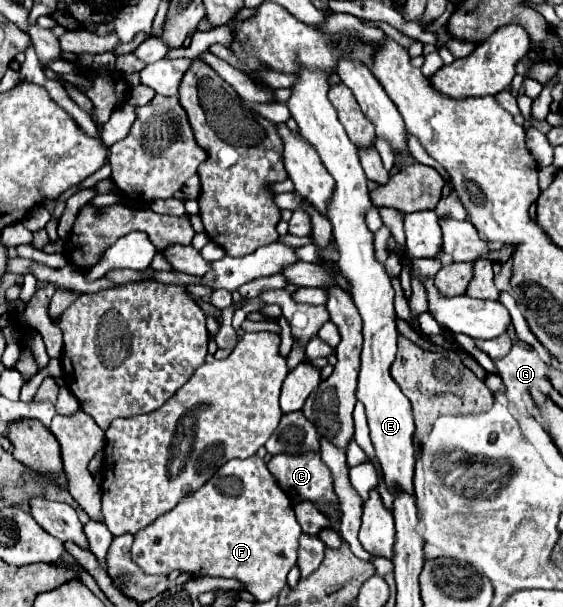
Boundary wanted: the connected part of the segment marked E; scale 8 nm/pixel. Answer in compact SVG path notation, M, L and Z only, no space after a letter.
M298 69L296 73L298 83L290 87L292 95L288 99L288 109L292 113L292 119L298 123L300 133L304 139L308 139L314 149L318 151L324 167L336 181L336 191L330 201L330 223L332 223L332 235L340 249L340 261L338 267L342 275L348 279L352 287L352 299L363 320L362 334L364 338L360 379L358 379L358 391L356 399L364 403L368 427L370 427L370 439L376 449L376 457L382 465L384 481L388 491L392 489L404 489L404 493L414 495L414 417L412 407L396 381L390 377L390 365L396 357L396 313L394 313L394 289L390 285L390 277L384 271L384 265L374 259L374 235L368 231L364 223L364 213L372 209L368 187L366 187L366 175L358 159L356 145L348 139L344 133L344 127L340 125L336 117L336 109L328 101L328 77L330 73L316 73L310 69Z

